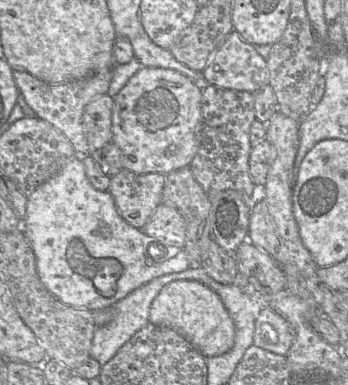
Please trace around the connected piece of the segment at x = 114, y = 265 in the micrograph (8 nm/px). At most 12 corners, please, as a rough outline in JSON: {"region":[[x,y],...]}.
{"region":[[75,156],[21,228],[44,286],[96,311],[190,267],[119,214]]}

